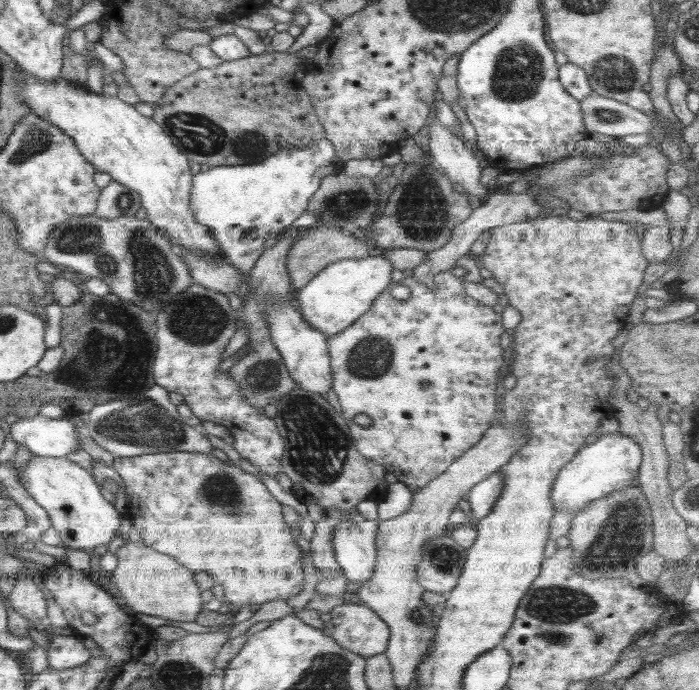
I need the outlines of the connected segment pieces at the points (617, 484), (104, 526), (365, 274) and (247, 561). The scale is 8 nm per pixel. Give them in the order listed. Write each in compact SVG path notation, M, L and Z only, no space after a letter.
M620 431L602 435L594 443L585 444L574 458L562 467L552 484L550 499L554 503L554 510L570 513L574 511L574 514L578 514L590 501L637 484L641 460L640 445Z
M32 455L22 472L15 469L18 482L38 506L50 517L53 526L66 548L92 551L98 546L107 545L119 534L121 512L104 498L98 484L89 470L82 468L68 457Z
M372 252L368 258L342 259L323 268L306 286L294 292L294 303L310 327L326 333L326 337L338 335L356 322L397 276L392 261L384 255L374 256Z
M166 451L160 453L152 452L134 457L116 457L113 459L112 466L118 472L118 476L124 481L126 492L130 498L128 518L132 520L136 530L140 532L140 538L142 538L140 542L156 550L156 552L173 557L181 566L191 570L192 573L202 573L210 577L214 584L220 585L224 589L224 603L234 604L242 608L253 603L261 605L264 602L270 602L270 600L291 599L292 597L297 597L302 592L305 584L301 561L302 548L294 543L294 528L284 521L284 515L282 515L283 504L268 492L268 489L266 489L266 486L260 479L242 470L239 463L226 463L212 453Z

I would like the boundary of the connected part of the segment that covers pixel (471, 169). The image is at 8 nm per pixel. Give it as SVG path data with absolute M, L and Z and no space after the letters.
M436 116L427 125L430 134L430 151L433 162L440 167L453 182L460 184L470 196L484 198L490 194L486 185L480 183L480 162L458 140L446 131Z

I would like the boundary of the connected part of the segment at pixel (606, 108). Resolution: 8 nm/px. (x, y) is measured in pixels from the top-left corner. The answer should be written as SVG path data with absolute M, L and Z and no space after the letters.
M594 92L579 102L579 108L589 136L606 135L624 138L627 135L649 133L652 125L663 128L665 133L672 131L672 128L664 126L660 118L652 122L652 119L640 110Z

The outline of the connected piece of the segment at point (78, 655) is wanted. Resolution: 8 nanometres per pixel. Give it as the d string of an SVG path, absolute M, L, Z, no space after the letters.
M64 633L50 637L47 661L50 668L56 670L82 666L90 660L90 650L81 642L78 635Z

